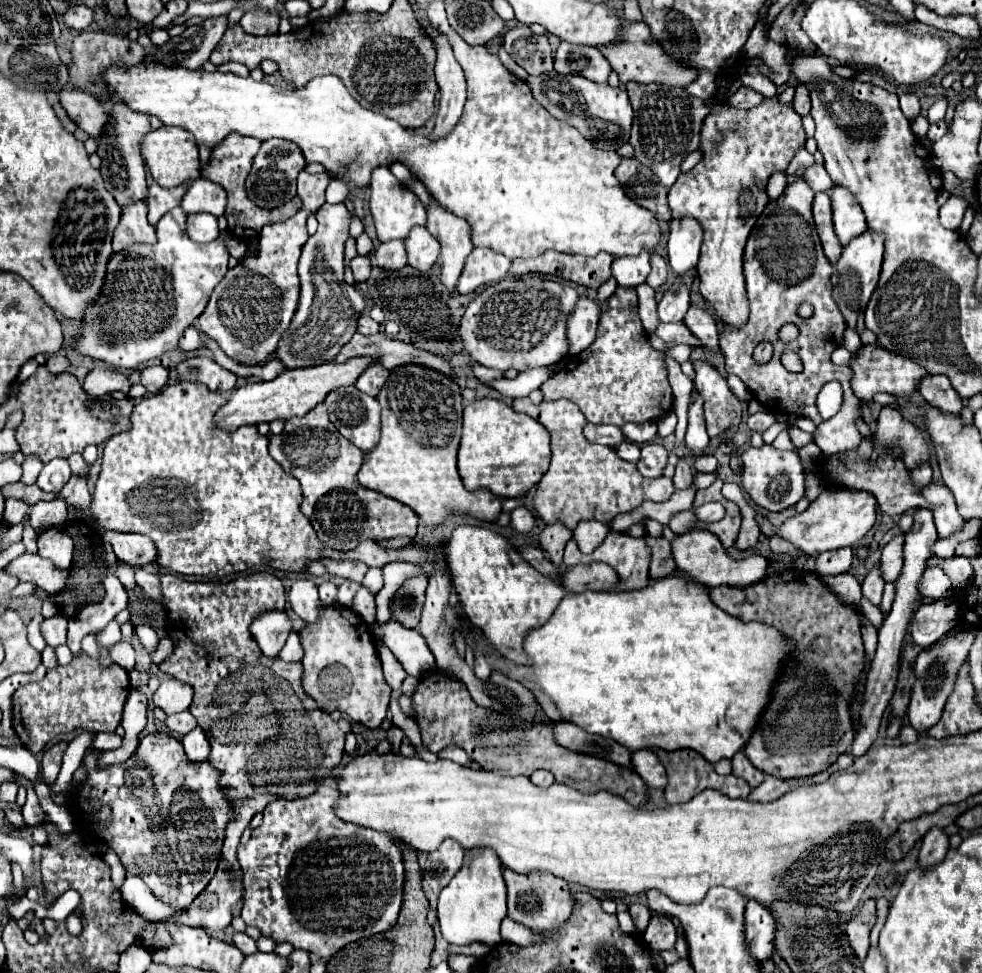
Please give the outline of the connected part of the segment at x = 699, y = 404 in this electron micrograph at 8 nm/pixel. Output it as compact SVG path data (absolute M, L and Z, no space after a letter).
M696 390L692 392L690 408L688 408L688 432L686 432L686 448L694 456L702 456L708 446L708 434L704 428L703 416L704 401Z

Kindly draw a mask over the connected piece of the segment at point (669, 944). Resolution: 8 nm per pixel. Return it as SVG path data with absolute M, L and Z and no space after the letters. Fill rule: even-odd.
M654 914L642 938L650 950L672 950L676 944L676 928L668 916Z

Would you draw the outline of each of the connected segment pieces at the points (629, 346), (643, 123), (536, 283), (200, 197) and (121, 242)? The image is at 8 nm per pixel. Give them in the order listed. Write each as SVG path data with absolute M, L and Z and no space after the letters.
M616 288L616 292L604 302L602 316L598 322L596 340L578 356L574 356L570 362L562 366L556 374L552 374L542 384L544 400L572 400L578 404L582 414L592 424L614 424L624 426L628 422L648 422L648 420L660 420L668 414L672 406L672 390L666 380L666 364L662 352L654 350L646 338L646 332L642 328L640 316L638 316L638 298L632 288Z
M630 82L626 86L634 108L634 124L630 136L630 144L636 152L634 156L660 178L664 188L672 188L680 174L680 162L684 156L698 150L698 134L708 108L700 98L686 94L682 88L638 82Z
M538 276L504 278L492 284L490 288L484 288L484 292L470 302L460 324L460 338L468 354L486 368L494 368L502 372L506 372L508 368L516 368L522 372L536 366L554 366L562 362L568 354L566 324L568 324L568 314L572 314L572 308L576 306L578 298L580 296L574 288L554 280L542 280Z
M196 178L190 184L188 192L184 194L180 206L184 208L186 214L208 212L218 218L224 214L224 208L226 208L226 192L224 192L224 188L220 188L214 182L208 182L204 178Z
M136 200L122 208L122 218L112 236L114 250L124 250L132 242L156 242L154 226L146 220L146 200Z

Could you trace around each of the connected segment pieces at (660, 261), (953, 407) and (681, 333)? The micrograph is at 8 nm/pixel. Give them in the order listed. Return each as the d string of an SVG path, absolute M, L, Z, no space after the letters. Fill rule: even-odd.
M652 254L650 262L651 272L646 279L646 283L657 290L666 282L669 267L666 260L662 256L658 256L658 254Z
M928 374L920 384L918 384L918 392L926 398L926 402L942 412L948 414L960 414L964 408L962 398L956 396L956 390L952 388L952 384L948 384L946 376L932 376Z
M684 322L678 324L658 324L654 334L664 340L664 344L668 348L676 346L676 344L690 344L690 346L700 346L700 342L692 336L692 332L684 326Z

